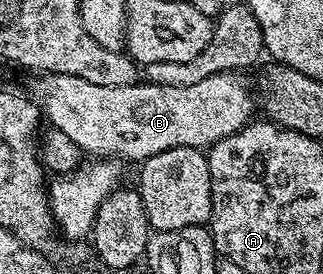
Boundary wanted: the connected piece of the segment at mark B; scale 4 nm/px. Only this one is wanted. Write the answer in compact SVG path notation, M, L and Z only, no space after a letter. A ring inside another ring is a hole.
M240 72L216 73L207 75L207 79L199 79L199 83L191 83L191 87L167 87L138 83L127 87L99 87L99 83L87 83L87 79L79 79L75 75L59 75L47 73L38 76L35 89L35 100L41 106L41 112L48 124L54 129L63 131L63 135L71 138L82 154L92 155L97 159L120 159L122 162L145 162L151 155L159 155L159 151L167 151L171 147L191 147L208 150L221 137L238 133L245 125L250 124L254 116L255 97L249 94Z

